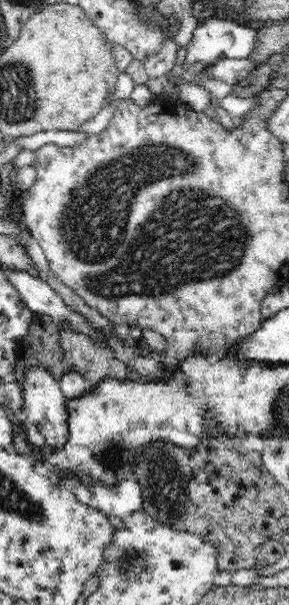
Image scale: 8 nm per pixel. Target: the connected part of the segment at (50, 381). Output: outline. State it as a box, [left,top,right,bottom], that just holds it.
[19,366,69,448]

